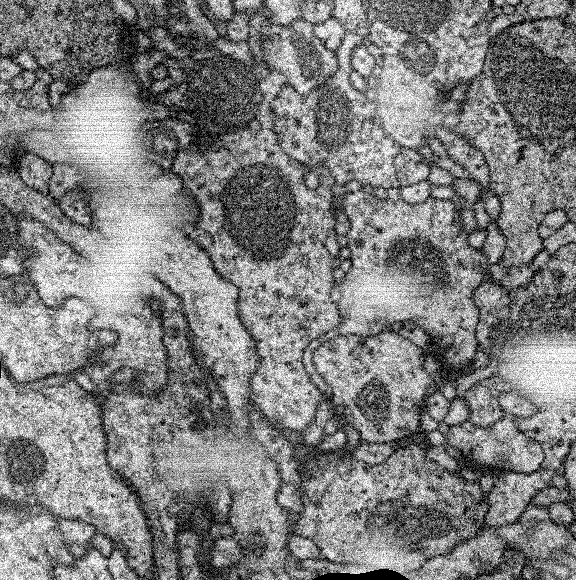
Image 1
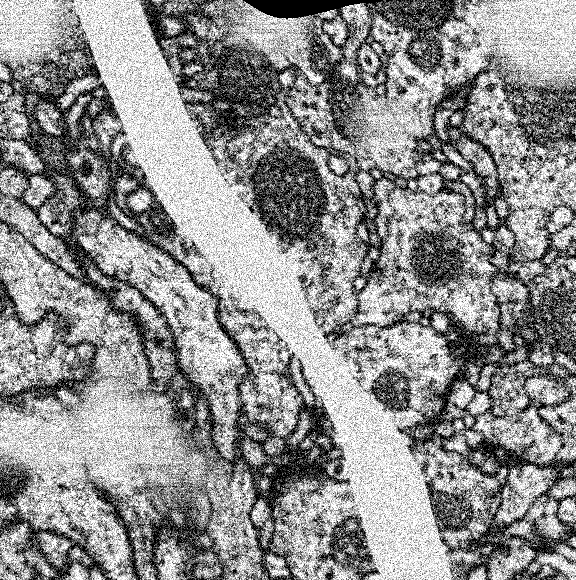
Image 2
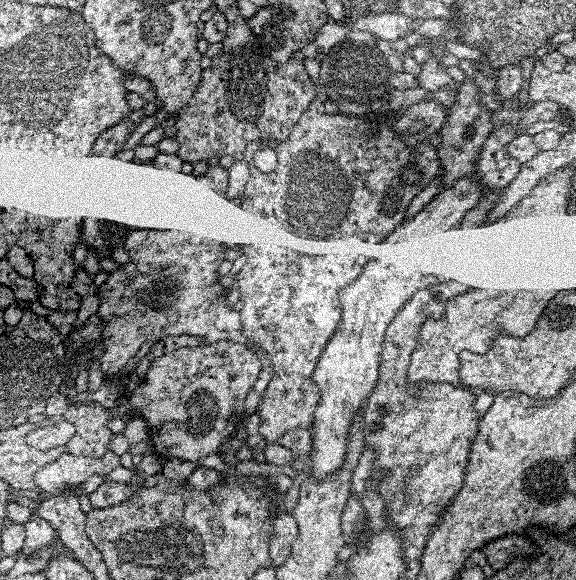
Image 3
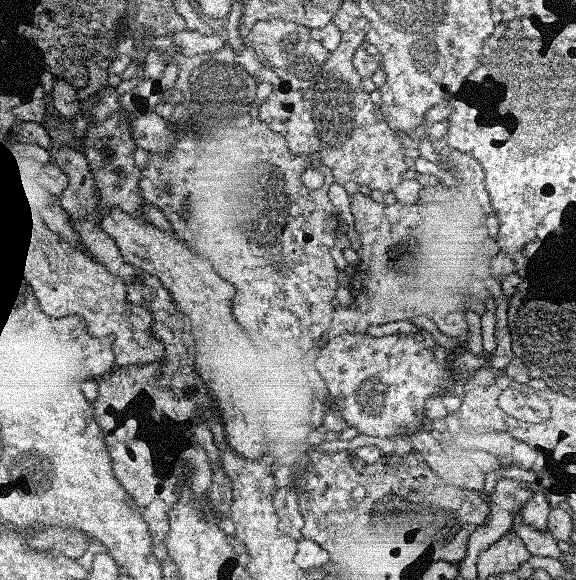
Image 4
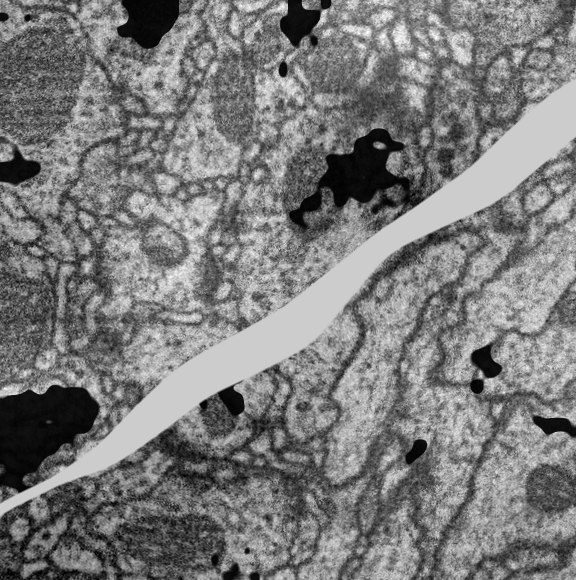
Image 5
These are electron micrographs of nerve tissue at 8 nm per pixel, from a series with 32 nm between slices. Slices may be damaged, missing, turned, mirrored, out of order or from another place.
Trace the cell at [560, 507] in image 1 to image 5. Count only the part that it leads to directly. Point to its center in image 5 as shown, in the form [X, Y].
[19, 529]

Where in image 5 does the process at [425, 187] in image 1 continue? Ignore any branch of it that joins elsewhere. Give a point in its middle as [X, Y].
[167, 185]

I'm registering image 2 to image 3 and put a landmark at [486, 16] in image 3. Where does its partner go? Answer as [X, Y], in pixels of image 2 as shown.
[67, 46]

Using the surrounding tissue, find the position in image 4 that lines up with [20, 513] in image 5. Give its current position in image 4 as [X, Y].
[557, 509]

